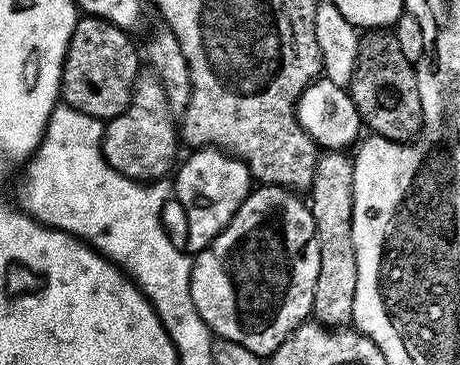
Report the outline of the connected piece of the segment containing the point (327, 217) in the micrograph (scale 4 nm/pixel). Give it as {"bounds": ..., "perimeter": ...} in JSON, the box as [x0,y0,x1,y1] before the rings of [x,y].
{"bounds":[311,152,355,328],"perimeter":[[[325,152],[318,157],[317,167],[313,169],[311,187],[311,209],[315,220],[315,232],[319,240],[319,280],[315,280],[312,317],[326,328],[345,328],[353,321],[355,304],[355,244],[351,236],[353,227],[353,158],[345,152]]]}

